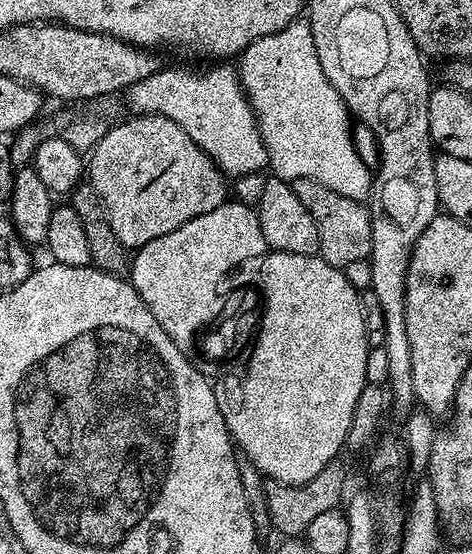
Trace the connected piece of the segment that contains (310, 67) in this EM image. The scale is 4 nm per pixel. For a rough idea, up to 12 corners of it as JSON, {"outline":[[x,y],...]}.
{"outline":[[308,20],[240,54],[272,176],[368,202]]}

